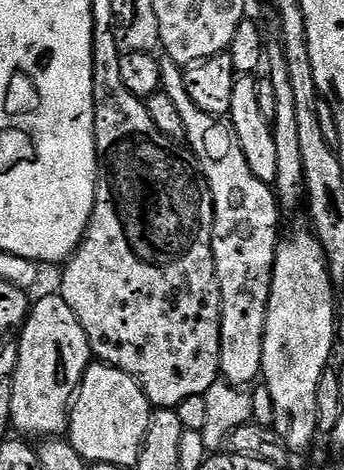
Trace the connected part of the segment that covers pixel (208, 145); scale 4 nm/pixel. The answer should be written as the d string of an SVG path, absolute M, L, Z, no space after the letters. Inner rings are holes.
M165 58L160 64L160 72L160 86L166 97L174 101L182 117L184 139L192 146L191 154L212 194L212 252L220 290L220 373L223 382L244 389L255 384L262 375L262 345L266 333L272 270L278 236L281 234L282 208L276 202L275 190L269 184L258 181L250 165L246 165L242 145L238 145L238 137L231 122L218 115L202 113L202 109L190 101L181 64Z

